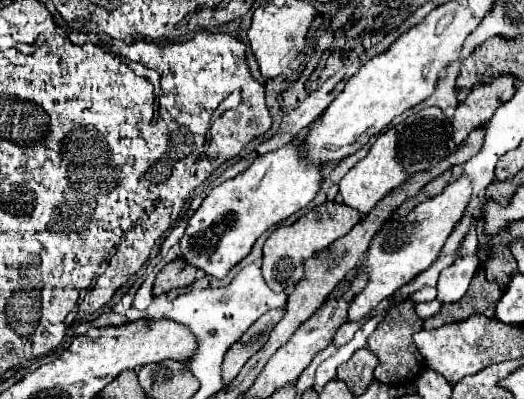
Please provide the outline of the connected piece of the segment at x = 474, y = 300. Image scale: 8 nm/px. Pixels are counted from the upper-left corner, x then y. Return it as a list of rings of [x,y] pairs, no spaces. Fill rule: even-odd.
[[[479,268],[469,284],[467,294],[457,302],[457,304],[443,304],[441,312],[437,312],[435,316],[425,320],[425,328],[427,330],[435,330],[441,328],[445,324],[451,322],[461,322],[467,320],[473,314],[485,314],[489,318],[495,316],[495,304],[499,302],[503,290],[499,288],[497,282],[489,282],[485,278],[483,268]]]

